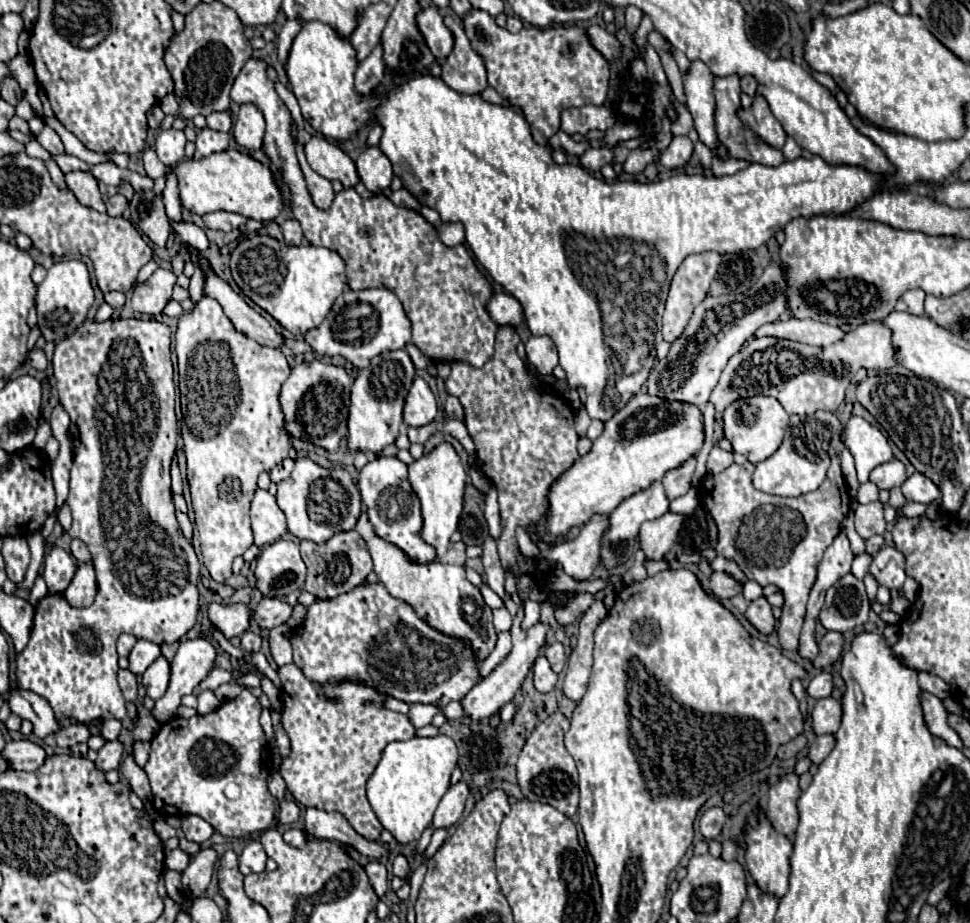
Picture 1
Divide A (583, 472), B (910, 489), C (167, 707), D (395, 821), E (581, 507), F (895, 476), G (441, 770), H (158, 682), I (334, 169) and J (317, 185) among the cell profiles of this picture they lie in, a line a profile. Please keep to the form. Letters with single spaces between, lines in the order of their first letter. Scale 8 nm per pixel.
A E
B
C
D G
F
H
I
J

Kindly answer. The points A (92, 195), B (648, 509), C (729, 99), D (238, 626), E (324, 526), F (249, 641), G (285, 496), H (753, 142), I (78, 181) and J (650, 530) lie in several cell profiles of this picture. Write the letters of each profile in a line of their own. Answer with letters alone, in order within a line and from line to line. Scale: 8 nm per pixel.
A I
B
C H
D
E G
F
J

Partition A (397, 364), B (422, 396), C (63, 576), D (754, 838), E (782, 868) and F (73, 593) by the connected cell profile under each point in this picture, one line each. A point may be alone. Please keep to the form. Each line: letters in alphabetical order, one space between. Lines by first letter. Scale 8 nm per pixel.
A
B
C
D E
F

